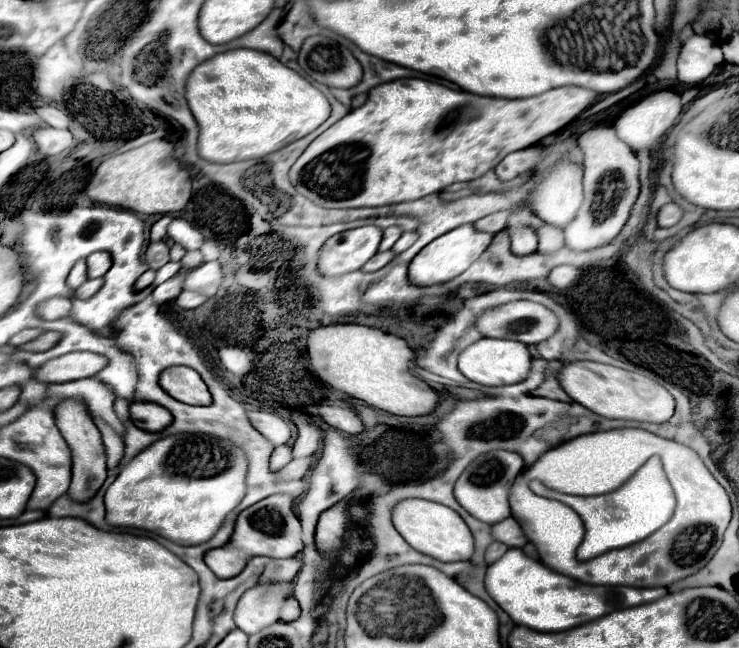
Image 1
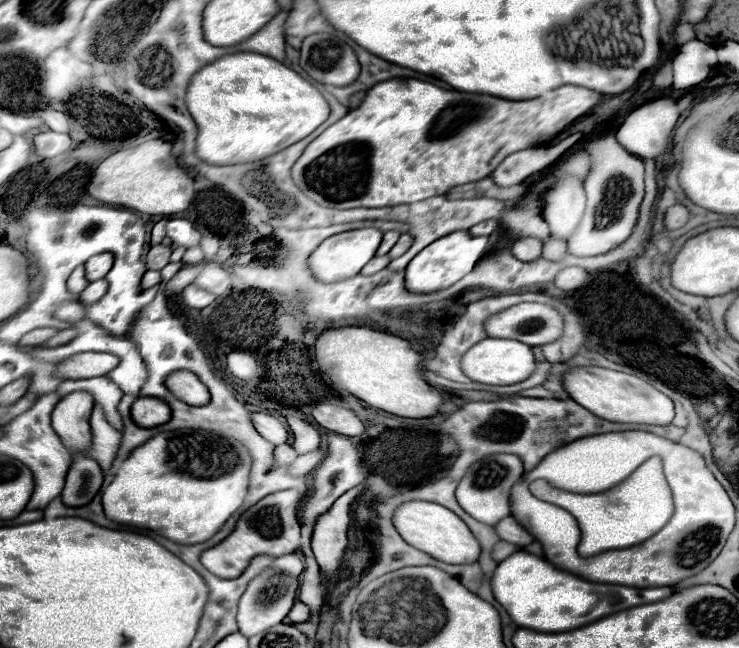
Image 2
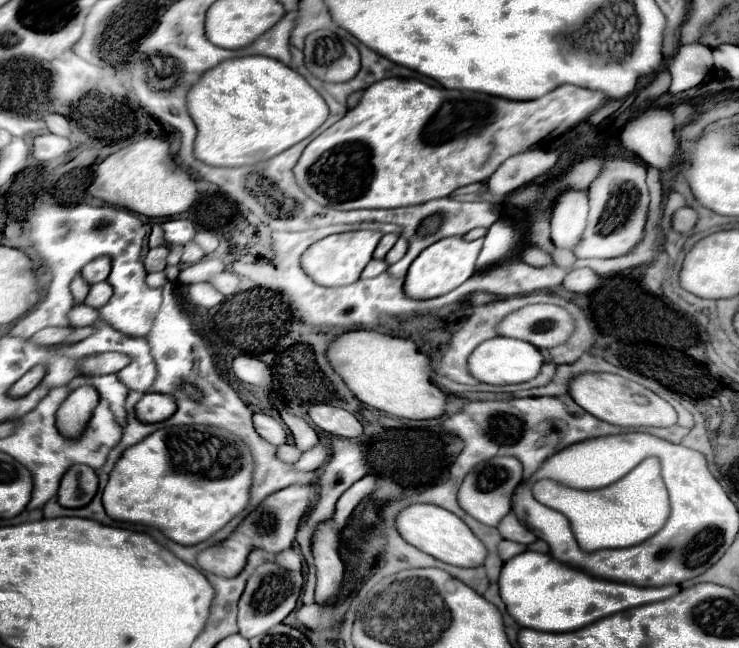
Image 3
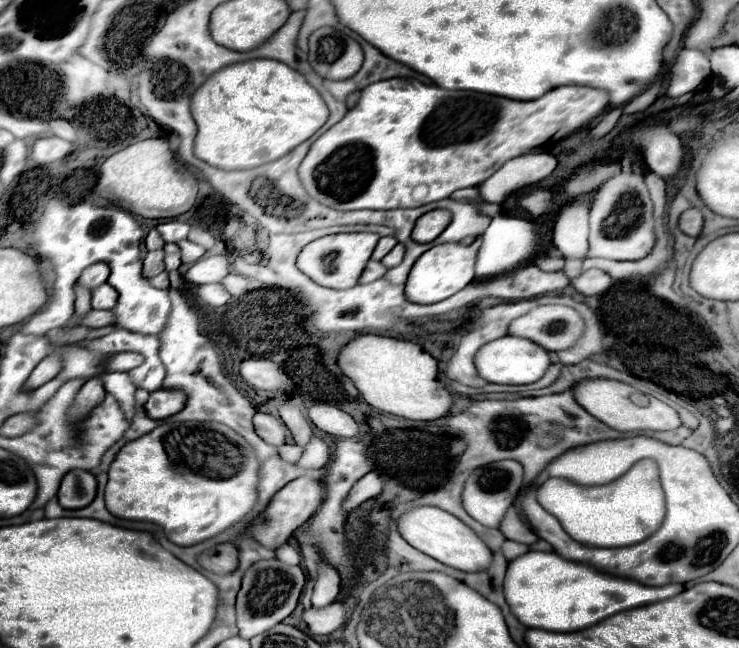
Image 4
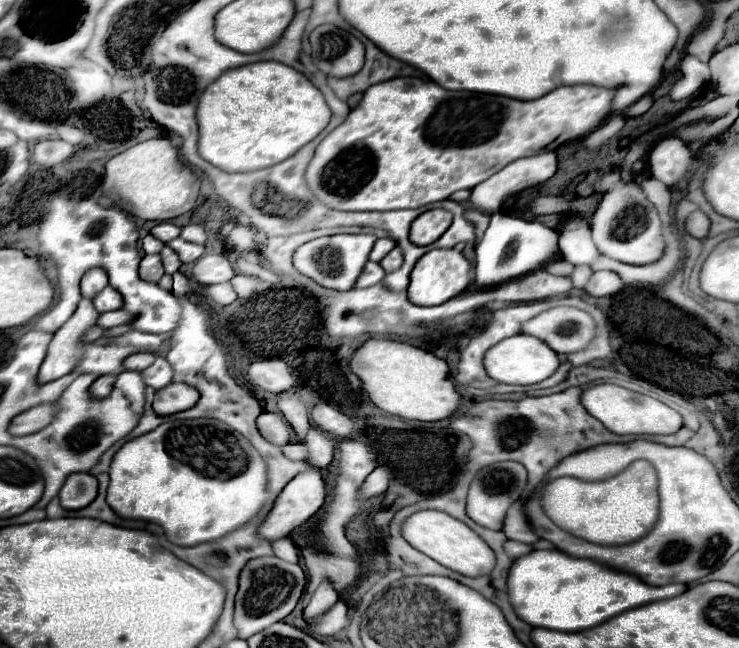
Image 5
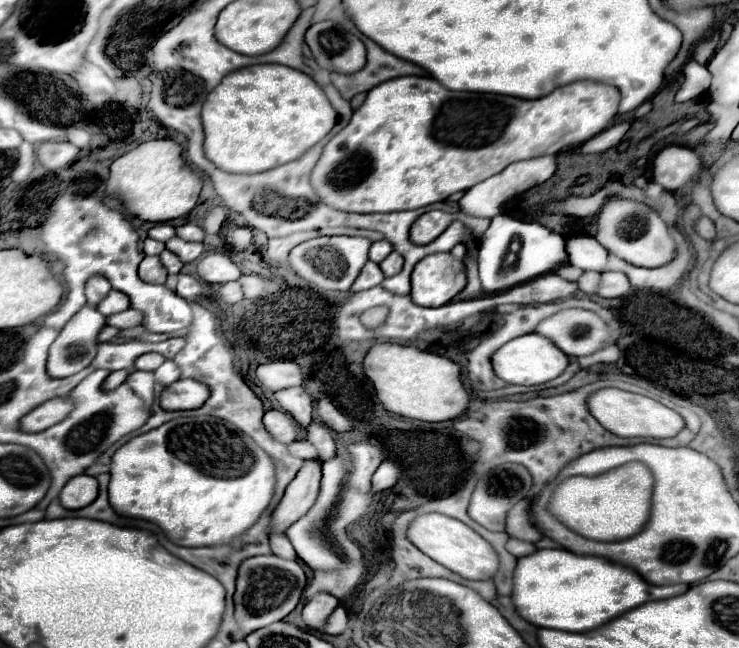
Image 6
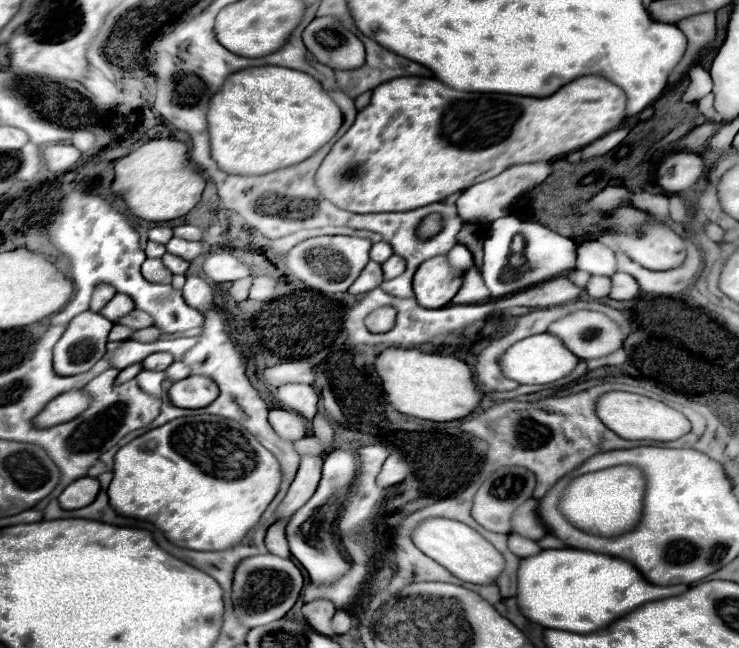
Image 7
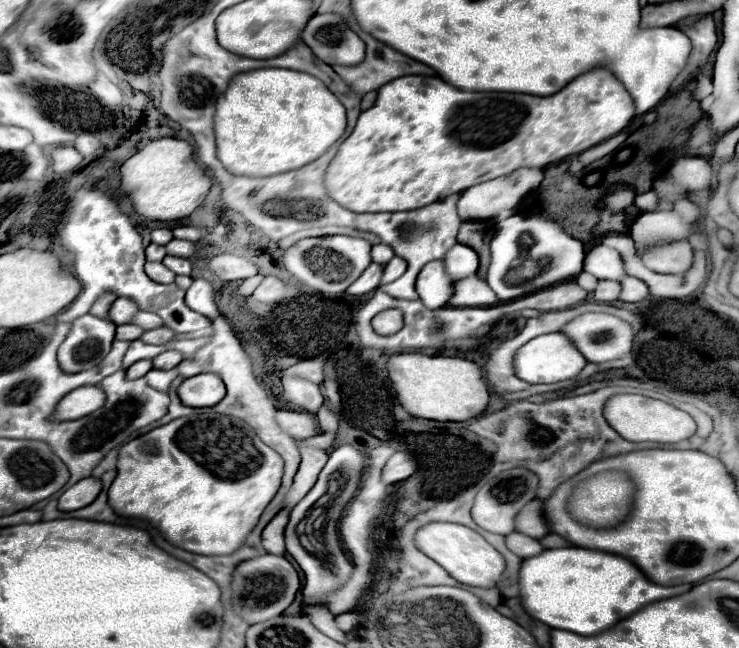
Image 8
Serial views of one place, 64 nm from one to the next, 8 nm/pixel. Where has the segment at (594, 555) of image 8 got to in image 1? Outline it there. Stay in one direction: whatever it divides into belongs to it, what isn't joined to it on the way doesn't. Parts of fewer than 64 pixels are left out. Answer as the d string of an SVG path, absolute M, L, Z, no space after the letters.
M510 548L500 560L490 564L484 582L488 594L514 620L514 624L528 626L538 632L570 630L600 616L606 616L614 610L654 602L668 594L666 588L628 588L628 586L612 588L612 586L578 584L572 578L550 570L540 560L526 556L518 548Z

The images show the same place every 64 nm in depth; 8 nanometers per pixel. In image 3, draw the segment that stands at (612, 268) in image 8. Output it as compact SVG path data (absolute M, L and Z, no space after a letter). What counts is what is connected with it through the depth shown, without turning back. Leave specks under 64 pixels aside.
M566 190L552 212L552 242L558 248L574 250L578 240L582 240L582 232L586 228L588 218L588 196L586 192Z

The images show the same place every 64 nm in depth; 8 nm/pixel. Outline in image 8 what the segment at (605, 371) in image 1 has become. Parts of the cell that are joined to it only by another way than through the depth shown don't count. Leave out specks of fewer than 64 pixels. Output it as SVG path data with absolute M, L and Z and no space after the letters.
M638 394L612 396L606 402L604 416L612 424L612 428L630 442L676 444L676 442L686 440L686 438L696 434L696 422L688 412L684 412L684 410L672 406L672 404L666 404L662 400L652 400L652 398L638 396Z

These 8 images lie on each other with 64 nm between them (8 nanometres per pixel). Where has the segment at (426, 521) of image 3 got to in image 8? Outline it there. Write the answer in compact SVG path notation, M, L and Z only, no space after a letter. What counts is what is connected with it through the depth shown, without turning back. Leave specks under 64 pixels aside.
M448 522L426 524L416 532L416 546L428 558L438 562L460 584L478 586L478 588L496 588L502 578L502 572L504 572L502 556L478 532L470 530L468 526L448 524Z

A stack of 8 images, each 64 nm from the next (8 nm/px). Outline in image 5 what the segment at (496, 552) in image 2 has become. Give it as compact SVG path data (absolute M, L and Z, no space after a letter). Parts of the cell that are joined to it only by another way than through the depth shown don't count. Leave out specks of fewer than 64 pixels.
M506 540L504 550L506 550L506 554L508 554L508 556L512 556L512 558L520 558L520 556L530 554L530 552L532 552L532 546L530 546L530 544L516 542L516 540Z

